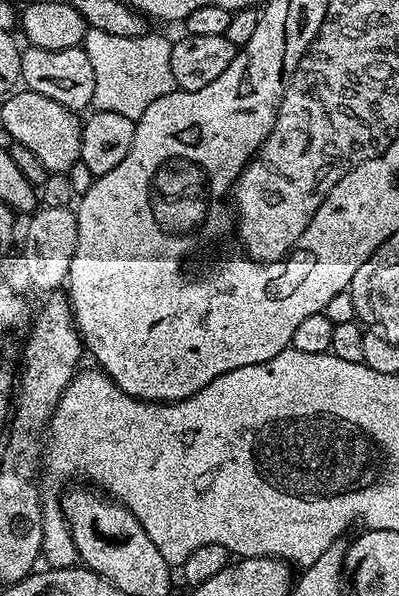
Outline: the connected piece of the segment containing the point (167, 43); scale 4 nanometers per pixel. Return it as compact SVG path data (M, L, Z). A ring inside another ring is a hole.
M89 28L82 45L94 66L94 98L91 107L98 112L123 114L131 120L140 116L158 98L177 91L174 70L170 70L173 41L164 36L119 36Z

